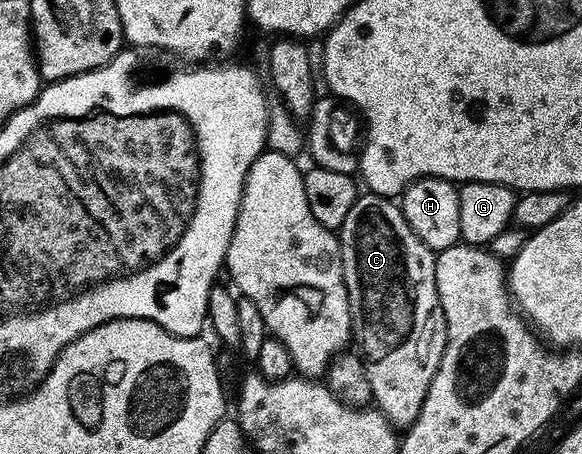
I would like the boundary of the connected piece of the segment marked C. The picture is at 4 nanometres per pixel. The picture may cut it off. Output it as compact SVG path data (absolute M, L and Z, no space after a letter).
M361 192L354 207L346 215L346 223L338 230L340 258L346 283L346 295L350 299L350 315L355 340L360 340L359 356L370 379L370 391L375 408L383 413L397 430L407 430L422 403L434 375L442 363L447 347L447 327L440 306L438 287L435 286L435 263L437 254L406 223L404 213L395 200L379 197L377 193Z

